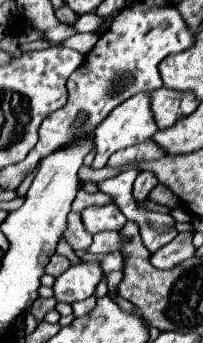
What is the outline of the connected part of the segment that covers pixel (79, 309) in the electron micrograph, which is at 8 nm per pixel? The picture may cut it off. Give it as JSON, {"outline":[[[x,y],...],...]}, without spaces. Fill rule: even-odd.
{"outline":[[[91,296],[91,298],[83,300],[83,302],[75,302],[75,304],[71,304],[71,306],[73,306],[73,316],[75,316],[75,318],[79,318],[79,316],[89,314],[89,312],[95,308],[95,302],[97,302],[97,298],[95,298],[95,296]]]}

